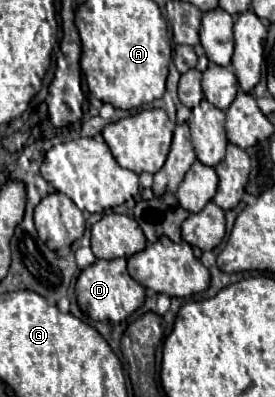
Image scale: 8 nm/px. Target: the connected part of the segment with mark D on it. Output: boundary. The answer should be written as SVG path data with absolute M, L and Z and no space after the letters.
M123 258L95 260L95 264L81 270L75 284L75 292L83 314L87 314L91 320L101 320L101 322L107 322L107 320L121 322L129 318L145 300L145 288L129 276L127 262Z

